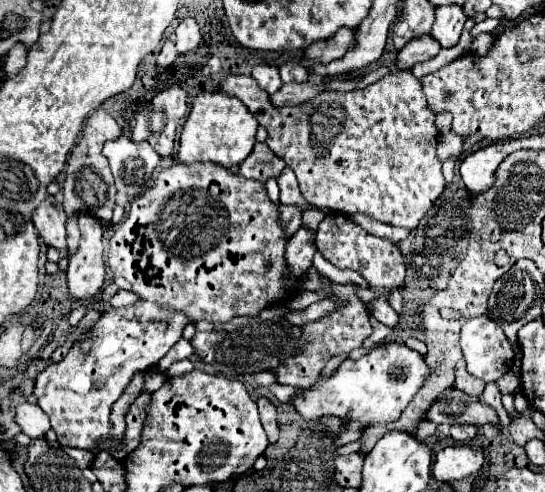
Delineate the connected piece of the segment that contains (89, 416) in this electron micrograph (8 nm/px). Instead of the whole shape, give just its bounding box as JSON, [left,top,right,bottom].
[34,299,190,451]

